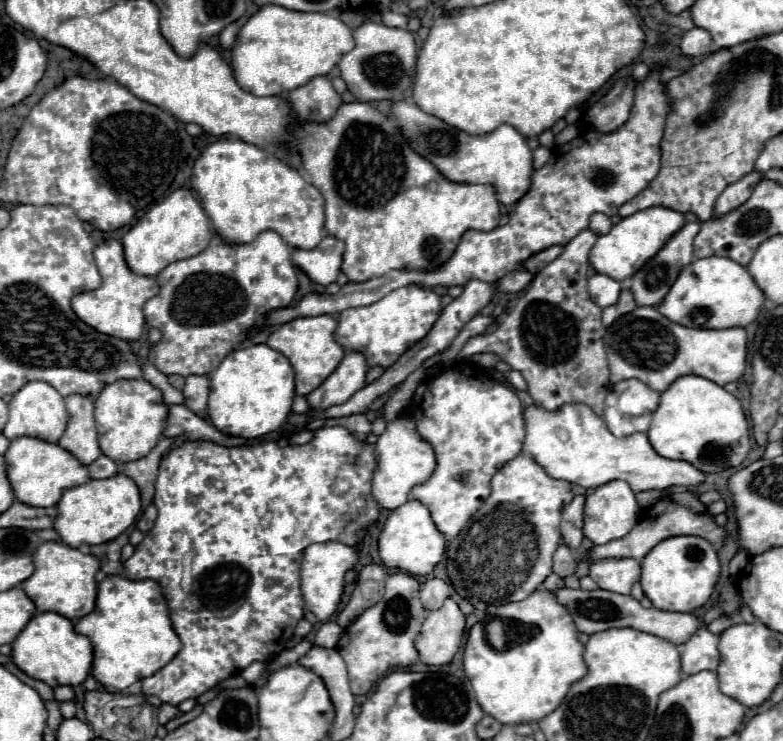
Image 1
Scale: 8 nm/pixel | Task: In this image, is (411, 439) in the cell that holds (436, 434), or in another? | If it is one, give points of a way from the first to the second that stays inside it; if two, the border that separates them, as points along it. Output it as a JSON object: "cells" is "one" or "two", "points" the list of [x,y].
{"cells":"two","points":[[410,499],[411,490],[415,486],[423,485],[427,482],[437,467],[437,459],[432,444],[419,434],[412,414]]}

